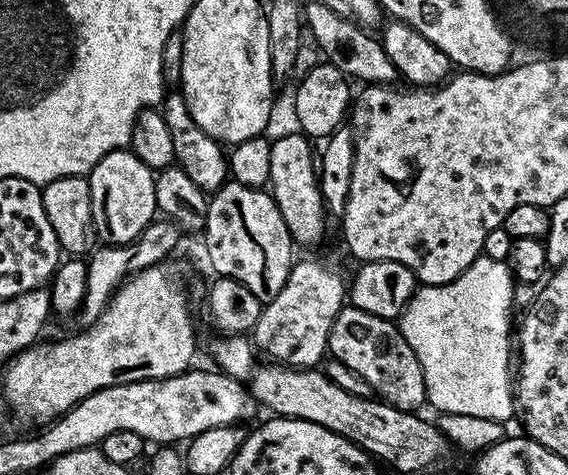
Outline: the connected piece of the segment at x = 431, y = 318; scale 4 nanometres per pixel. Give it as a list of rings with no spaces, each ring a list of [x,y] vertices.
[[[481,255],[466,271],[454,278],[448,284],[429,284],[427,286],[417,287],[415,294],[410,298],[410,302],[404,307],[403,314],[400,315],[398,327],[400,333],[410,342],[410,350],[418,358],[422,366],[422,374],[426,378],[426,394],[428,395],[427,403],[433,404],[440,414],[470,414],[470,418],[490,418],[501,422],[508,422],[514,416],[514,397],[512,394],[512,377],[510,371],[510,341],[514,336],[514,316],[512,320],[512,307],[516,304],[516,288],[518,281],[508,269],[507,263],[503,260],[495,260],[489,256]]]

